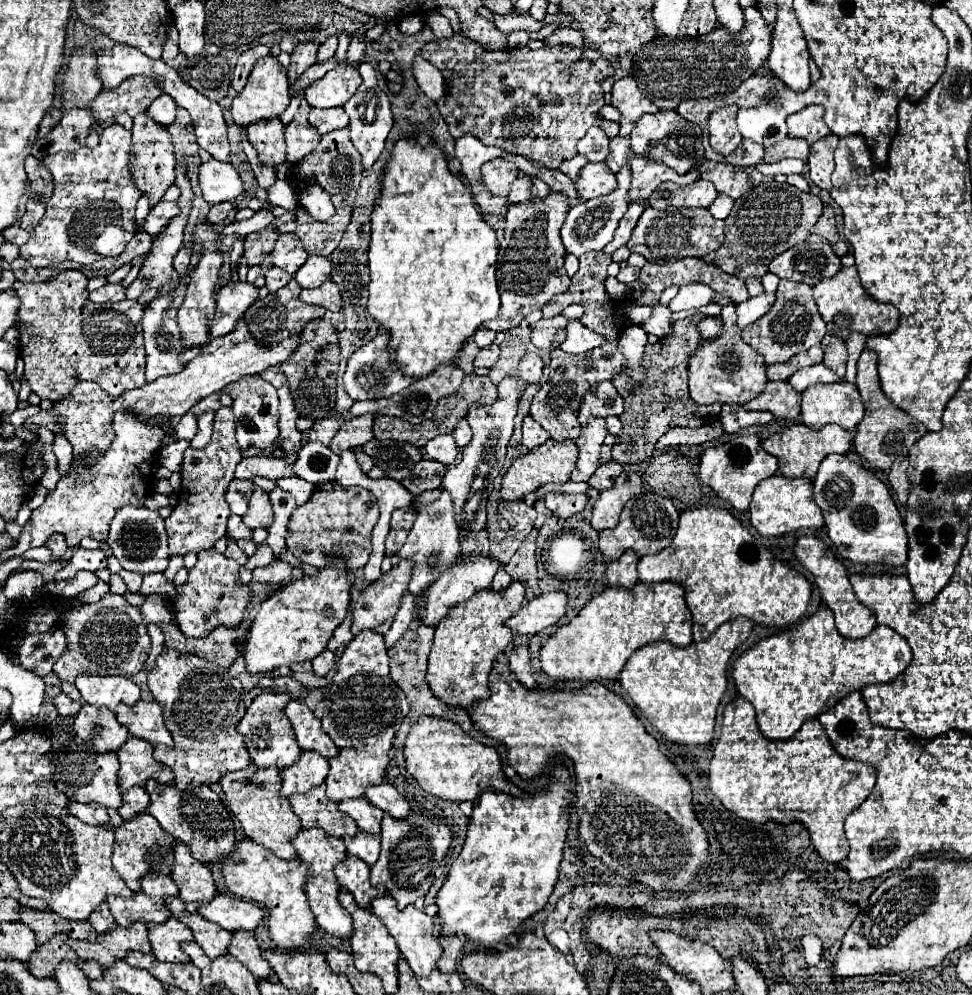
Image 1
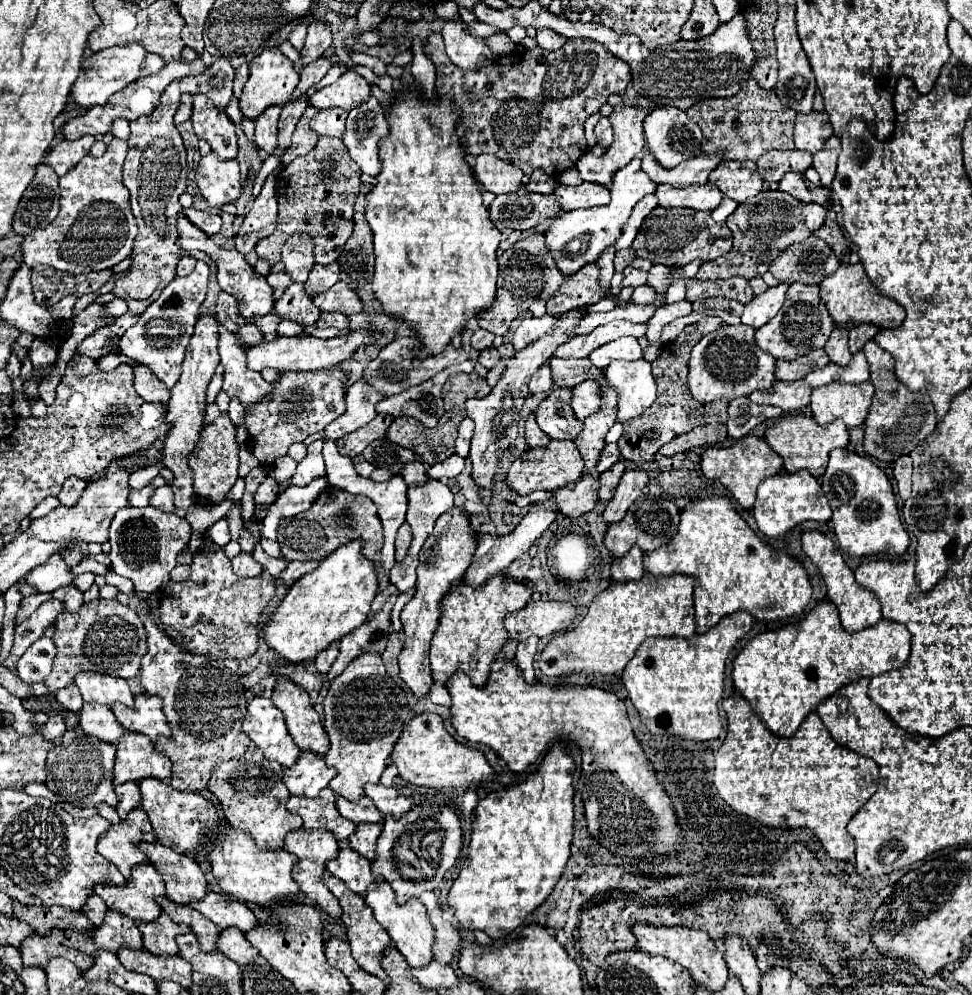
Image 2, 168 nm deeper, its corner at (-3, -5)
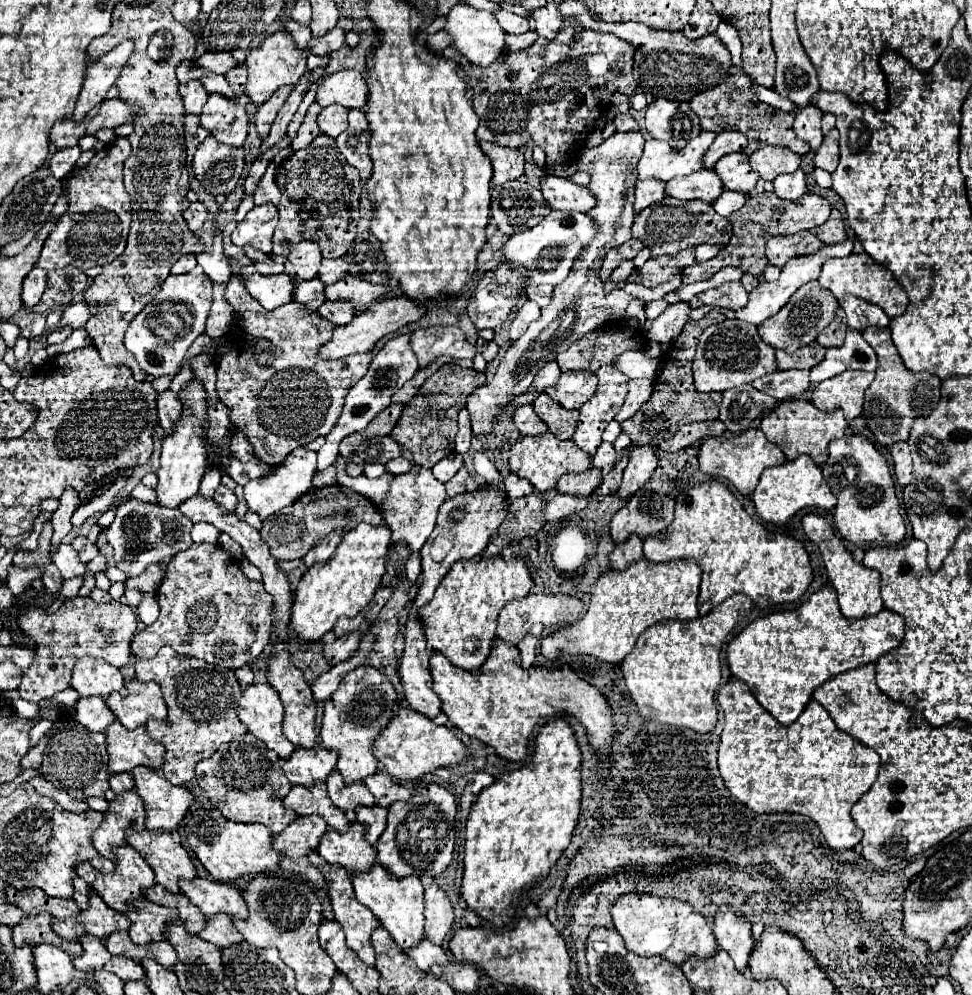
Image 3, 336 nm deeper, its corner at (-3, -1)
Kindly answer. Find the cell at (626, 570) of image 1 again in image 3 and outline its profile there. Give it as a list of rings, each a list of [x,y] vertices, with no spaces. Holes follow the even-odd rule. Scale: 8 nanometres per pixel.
[[[631,536],[627,542],[619,544],[613,552],[611,552],[611,568],[613,570],[623,570],[629,564],[635,564],[643,558],[643,540],[639,536]]]

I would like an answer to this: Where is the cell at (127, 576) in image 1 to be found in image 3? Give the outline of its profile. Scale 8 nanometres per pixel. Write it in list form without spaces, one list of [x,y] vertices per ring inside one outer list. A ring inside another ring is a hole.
[[[157,652],[153,658],[141,658],[135,662],[137,680],[153,680],[163,690],[169,716],[163,722],[151,722],[153,728],[149,724],[147,732],[167,750],[163,764],[165,778],[171,784],[181,786],[187,786],[191,780],[195,780],[197,762],[209,758],[223,742],[247,732],[237,718],[237,698],[241,696],[241,686],[235,674],[227,668],[215,668],[199,658],[193,660],[177,652]]]

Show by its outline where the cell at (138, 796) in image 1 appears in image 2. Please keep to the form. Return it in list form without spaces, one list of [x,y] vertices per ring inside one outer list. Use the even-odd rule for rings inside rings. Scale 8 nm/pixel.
[[[125,782],[121,786],[115,786],[115,794],[119,800],[119,804],[115,806],[119,818],[127,818],[127,814],[131,810],[141,806],[141,794],[139,794],[139,788],[135,782]]]

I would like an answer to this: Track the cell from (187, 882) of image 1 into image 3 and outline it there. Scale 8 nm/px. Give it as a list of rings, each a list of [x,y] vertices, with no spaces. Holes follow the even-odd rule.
[[[127,830],[127,844],[133,846],[145,862],[153,868],[157,884],[169,892],[179,892],[179,880],[193,880],[197,876],[195,864],[191,862],[187,850],[173,840],[167,832],[133,832]]]

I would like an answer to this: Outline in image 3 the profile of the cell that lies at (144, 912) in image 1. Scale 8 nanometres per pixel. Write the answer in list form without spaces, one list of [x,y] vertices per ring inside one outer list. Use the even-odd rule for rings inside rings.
[[[131,846],[117,848],[115,854],[117,854],[117,864],[115,864],[115,872],[113,872],[113,874],[101,874],[101,872],[97,872],[97,870],[95,870],[91,864],[87,864],[87,862],[77,864],[75,872],[77,872],[85,882],[89,882],[89,886],[103,898],[103,902],[105,902],[109,908],[127,914],[129,910],[135,910],[131,902],[141,900],[141,898],[143,898],[143,890],[147,890],[149,886],[155,884],[155,872],[151,870],[151,866],[147,866],[147,862],[143,860],[143,856],[141,856],[137,850],[133,850]]]

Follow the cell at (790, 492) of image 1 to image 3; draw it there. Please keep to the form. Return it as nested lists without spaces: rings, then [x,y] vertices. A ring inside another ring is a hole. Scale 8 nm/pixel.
[[[799,456],[795,460],[787,460],[781,466],[763,470],[759,484],[753,492],[753,504],[757,510],[757,516],[771,524],[785,524],[795,512],[801,508],[819,508],[819,510],[831,510],[835,506],[835,496],[831,494],[831,488],[827,482],[823,482],[823,474],[819,466],[809,456]]]

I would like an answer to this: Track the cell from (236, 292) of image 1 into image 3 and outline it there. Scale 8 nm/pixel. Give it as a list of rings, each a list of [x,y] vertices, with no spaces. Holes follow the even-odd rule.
[[[227,256],[231,272],[237,272],[239,278],[243,278],[243,284],[247,292],[265,308],[265,310],[275,310],[277,306],[283,306],[293,300],[293,288],[295,282],[289,280],[289,276],[277,274],[277,276],[261,276],[255,270],[255,264],[243,266],[239,260],[233,256]]]

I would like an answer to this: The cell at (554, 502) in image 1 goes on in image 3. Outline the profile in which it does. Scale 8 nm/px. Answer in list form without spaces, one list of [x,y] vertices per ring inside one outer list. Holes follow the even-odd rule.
[[[589,468],[581,474],[565,474],[557,482],[557,492],[561,494],[571,494],[577,498],[587,498],[591,496],[597,486],[601,484],[601,470]]]

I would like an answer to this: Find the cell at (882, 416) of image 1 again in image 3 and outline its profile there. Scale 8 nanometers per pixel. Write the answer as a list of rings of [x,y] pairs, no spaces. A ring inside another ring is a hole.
[[[871,326],[871,328],[863,330],[863,338],[869,342],[869,346],[875,350],[875,354],[879,358],[879,366],[875,370],[875,380],[867,388],[867,394],[865,394],[863,416],[867,418],[867,426],[875,434],[877,442],[881,446],[893,446],[895,442],[907,440],[913,422],[917,418],[925,418],[925,414],[931,412],[939,404],[941,380],[927,372],[913,374],[911,370],[907,370],[897,354],[897,348],[895,348],[887,328]]]

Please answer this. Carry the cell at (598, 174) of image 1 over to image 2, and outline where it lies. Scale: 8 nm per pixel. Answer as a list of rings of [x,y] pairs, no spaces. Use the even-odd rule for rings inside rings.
[[[583,182],[581,186],[557,186],[553,194],[557,196],[561,210],[565,212],[577,210],[577,208],[601,206],[611,200],[607,188],[591,182]]]

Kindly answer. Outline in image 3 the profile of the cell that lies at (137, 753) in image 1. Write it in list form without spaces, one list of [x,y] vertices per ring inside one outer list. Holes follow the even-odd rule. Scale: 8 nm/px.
[[[113,722],[107,730],[107,752],[109,752],[109,772],[131,772],[137,766],[161,768],[165,762],[165,748],[151,740],[143,726],[135,730],[125,730],[119,722]]]

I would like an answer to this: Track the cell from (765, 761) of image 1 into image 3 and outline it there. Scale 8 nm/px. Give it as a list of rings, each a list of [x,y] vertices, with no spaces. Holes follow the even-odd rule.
[[[729,680],[719,690],[719,706],[725,712],[725,726],[721,732],[721,744],[718,749],[718,768],[731,794],[753,812],[797,812],[805,814],[817,822],[827,844],[831,848],[853,848],[859,844],[863,832],[855,826],[851,818],[851,808],[859,796],[869,792],[877,780],[881,766],[879,754],[869,746],[853,740],[849,734],[841,732],[827,710],[811,700],[803,714],[791,724],[781,726],[749,692],[747,684],[741,680]]]

